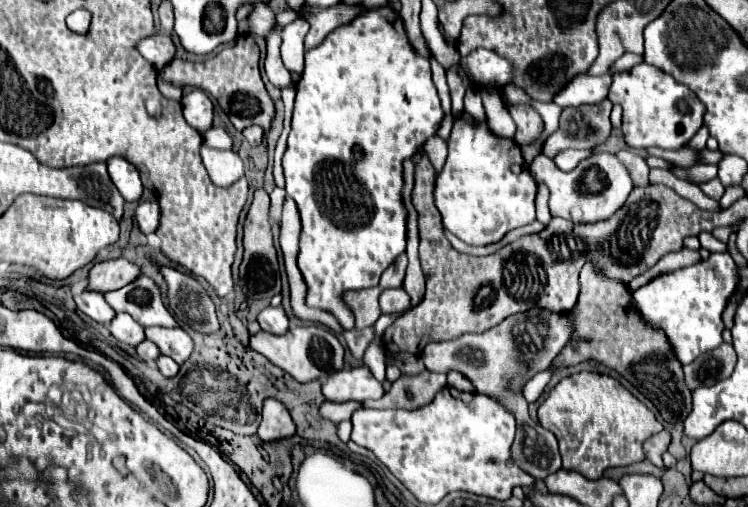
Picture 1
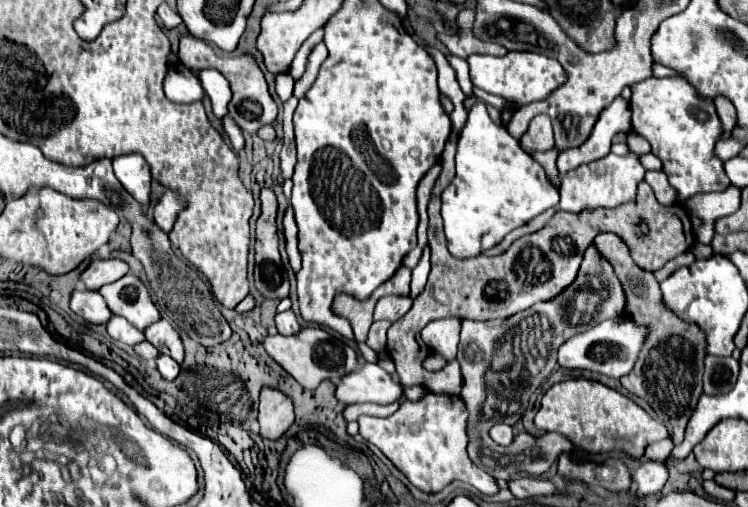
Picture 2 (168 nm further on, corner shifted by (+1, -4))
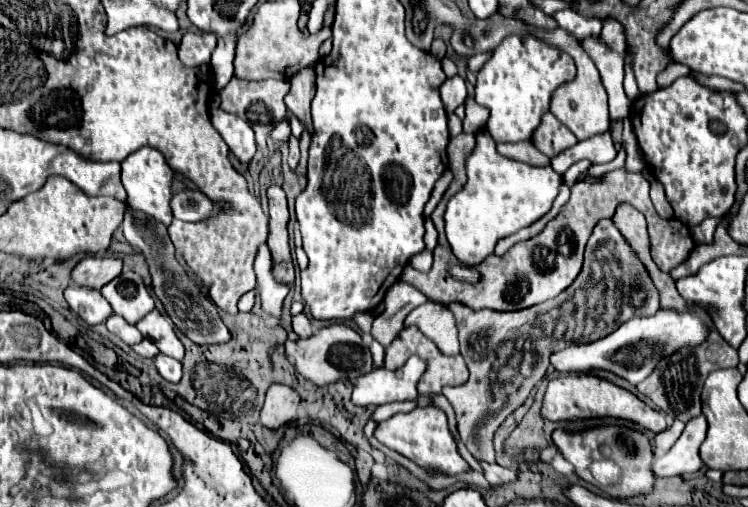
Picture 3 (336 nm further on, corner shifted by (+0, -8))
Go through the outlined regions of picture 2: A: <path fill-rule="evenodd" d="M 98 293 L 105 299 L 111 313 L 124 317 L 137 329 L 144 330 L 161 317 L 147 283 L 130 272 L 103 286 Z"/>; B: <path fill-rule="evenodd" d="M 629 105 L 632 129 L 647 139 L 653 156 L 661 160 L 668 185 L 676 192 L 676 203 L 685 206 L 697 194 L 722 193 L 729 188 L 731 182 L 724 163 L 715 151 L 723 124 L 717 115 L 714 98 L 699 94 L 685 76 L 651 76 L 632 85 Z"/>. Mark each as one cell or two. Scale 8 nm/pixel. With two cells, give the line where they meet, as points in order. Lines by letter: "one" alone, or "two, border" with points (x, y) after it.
A: one
B: one

